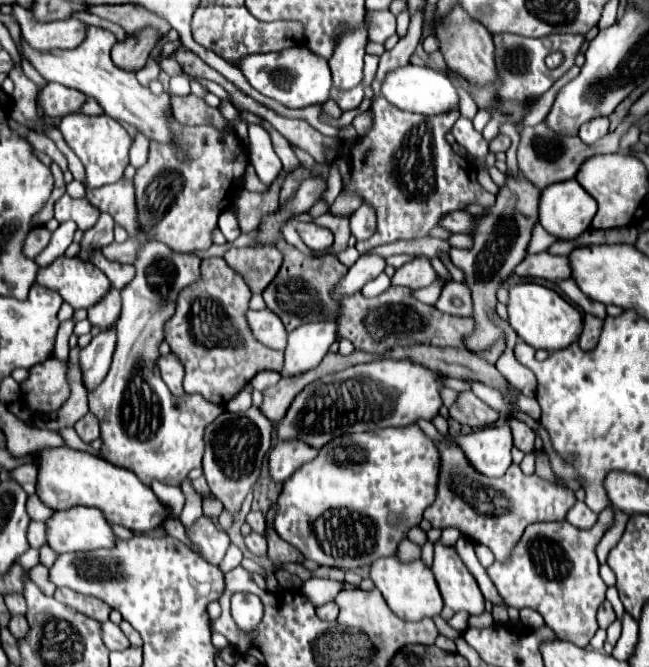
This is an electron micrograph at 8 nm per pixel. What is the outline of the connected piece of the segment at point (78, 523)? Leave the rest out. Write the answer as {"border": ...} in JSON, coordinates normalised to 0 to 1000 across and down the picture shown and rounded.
{"border":[[[119,759],[106,765],[85,765],[72,789],[72,816],[88,828],[137,828],[149,822],[171,822],[177,801],[149,762]]]}

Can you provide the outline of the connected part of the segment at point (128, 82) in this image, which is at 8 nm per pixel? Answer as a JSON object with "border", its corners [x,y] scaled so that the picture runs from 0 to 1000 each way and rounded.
{"border":[[[137,39],[134,57],[128,60],[128,66],[122,66],[112,75],[63,78],[63,75],[54,75],[45,66],[39,66],[39,60],[32,60],[32,81],[51,96],[51,102],[72,123],[88,123],[88,126],[116,132],[116,135],[146,147],[165,174],[171,174],[183,183],[199,183],[205,192],[217,195],[230,210],[263,213],[263,195],[257,192],[257,183],[254,183],[254,168],[263,162],[260,141],[236,144],[230,132],[223,132],[211,123],[208,108],[193,108],[190,102],[180,102],[168,84],[168,75],[177,63],[180,63],[180,57],[171,48]]]}

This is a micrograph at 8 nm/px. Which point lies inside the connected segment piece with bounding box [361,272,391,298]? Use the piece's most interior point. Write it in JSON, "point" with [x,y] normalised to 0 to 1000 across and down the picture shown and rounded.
{"point":[589,423]}

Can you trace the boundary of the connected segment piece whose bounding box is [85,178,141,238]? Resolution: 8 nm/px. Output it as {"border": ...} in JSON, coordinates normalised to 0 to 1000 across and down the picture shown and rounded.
{"border":[[[186,267],[180,276],[162,276],[156,282],[134,282],[131,297],[153,312],[168,318],[180,339],[193,342],[202,357],[211,357],[217,342],[211,336],[211,309],[208,309],[208,279],[205,270]]]}

